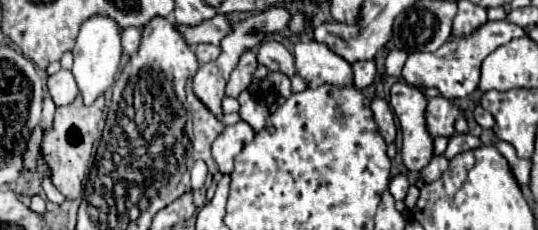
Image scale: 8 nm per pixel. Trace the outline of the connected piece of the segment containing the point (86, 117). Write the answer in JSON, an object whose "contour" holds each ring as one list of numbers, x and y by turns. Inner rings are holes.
{"contour":[[77,97,71,105,57,107,53,129,47,133,47,137,41,143,41,151,49,165,51,181,67,199,77,199,83,195,85,169,89,171,93,161,93,143,101,137,99,121,103,117,103,107,105,107,103,97,99,97,91,107,85,107,81,97]]}

